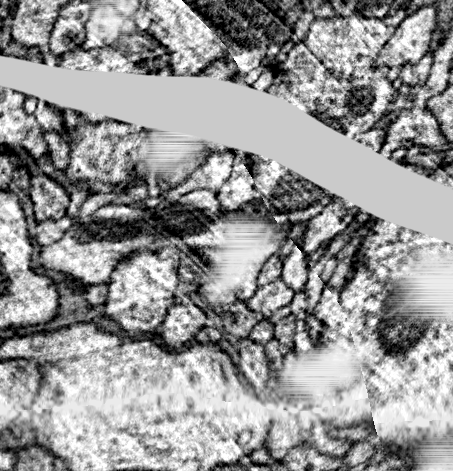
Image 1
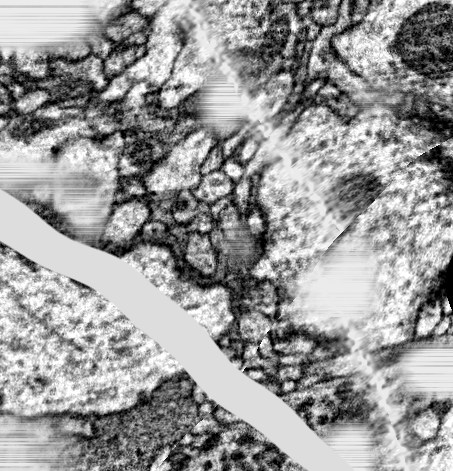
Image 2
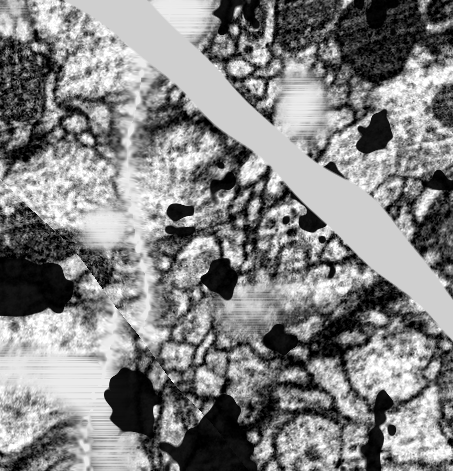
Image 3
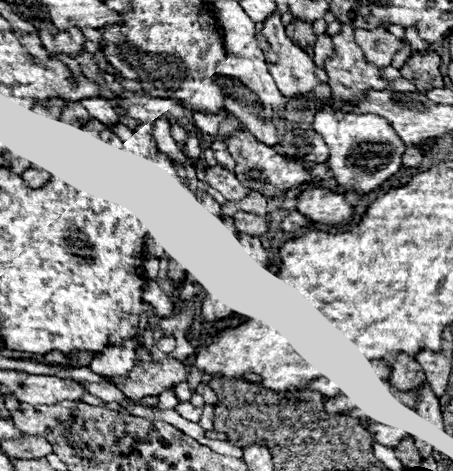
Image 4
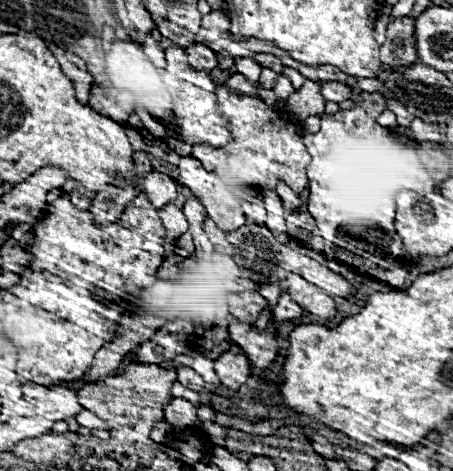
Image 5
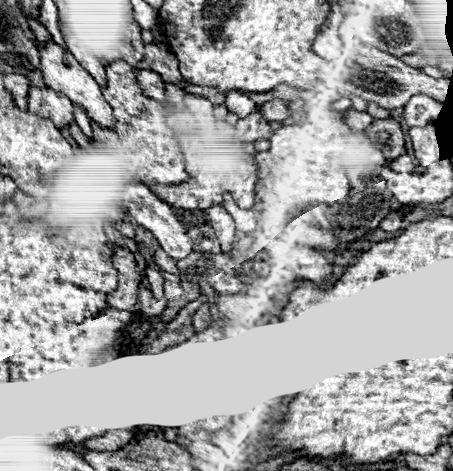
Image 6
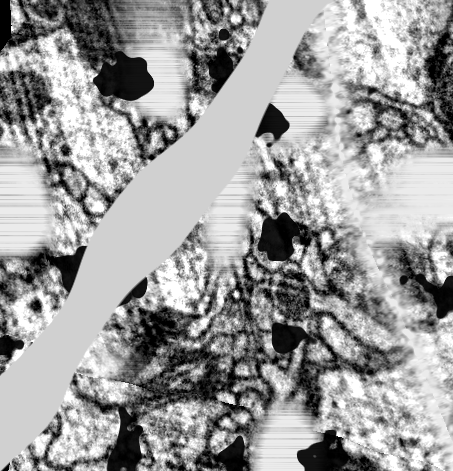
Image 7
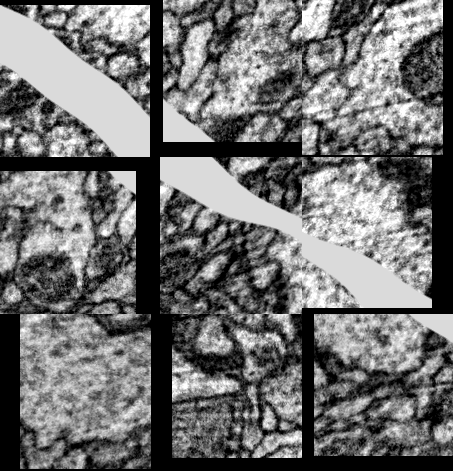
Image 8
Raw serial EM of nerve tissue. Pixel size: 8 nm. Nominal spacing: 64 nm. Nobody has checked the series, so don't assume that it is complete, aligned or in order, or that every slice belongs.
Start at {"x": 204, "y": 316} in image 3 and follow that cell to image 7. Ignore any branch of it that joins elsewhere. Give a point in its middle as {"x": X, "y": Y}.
{"x": 267, "y": 318}

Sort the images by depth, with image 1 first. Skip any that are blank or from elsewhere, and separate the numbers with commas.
1, 2, 4, 8, 6, 5, 7, 3

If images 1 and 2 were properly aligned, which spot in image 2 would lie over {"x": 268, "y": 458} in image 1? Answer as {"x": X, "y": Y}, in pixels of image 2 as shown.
{"x": 236, "y": 344}

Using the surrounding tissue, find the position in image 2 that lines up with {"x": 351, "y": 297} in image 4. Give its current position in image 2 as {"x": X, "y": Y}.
{"x": 85, "y": 351}

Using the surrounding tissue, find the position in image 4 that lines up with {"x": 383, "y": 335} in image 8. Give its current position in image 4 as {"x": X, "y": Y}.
{"x": 49, "y": 314}

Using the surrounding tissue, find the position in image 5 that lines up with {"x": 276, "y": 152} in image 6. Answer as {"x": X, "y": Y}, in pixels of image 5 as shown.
{"x": 329, "y": 139}

